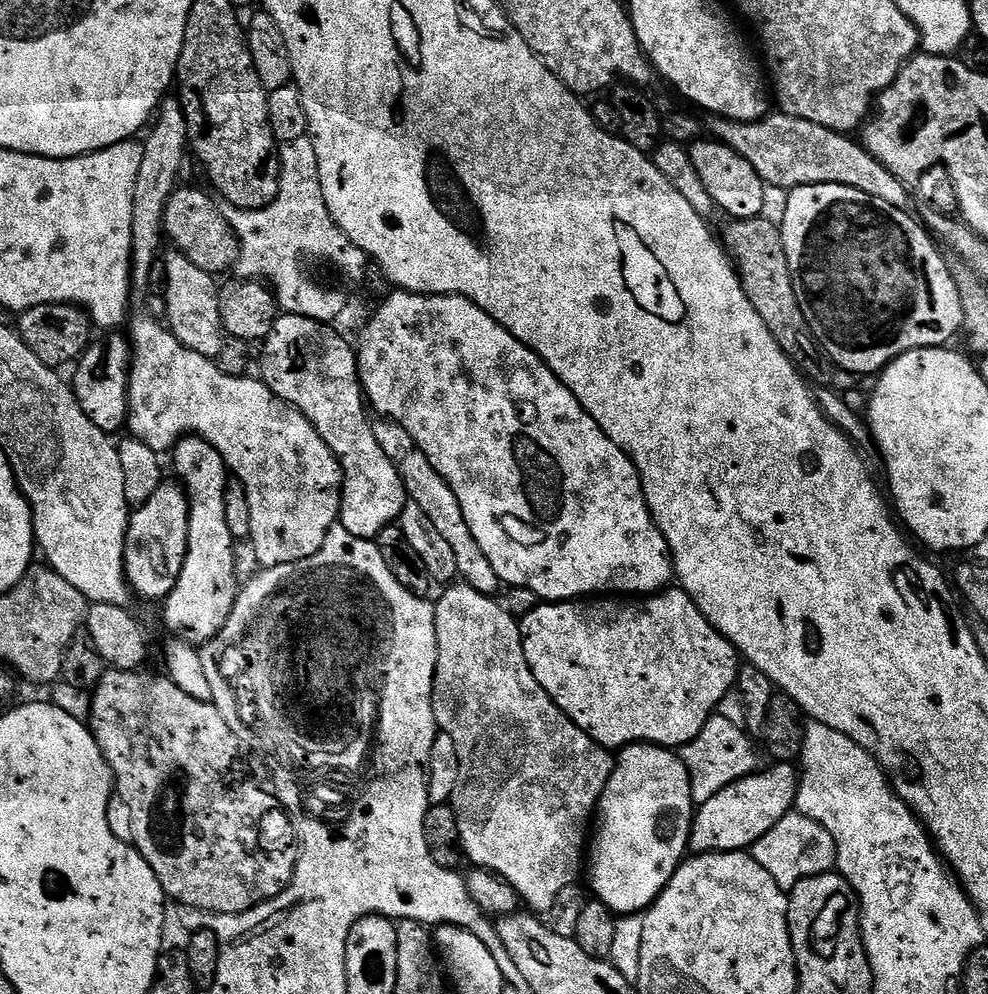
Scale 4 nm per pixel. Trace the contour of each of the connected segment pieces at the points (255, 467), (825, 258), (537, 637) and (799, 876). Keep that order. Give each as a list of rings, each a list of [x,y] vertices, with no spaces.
[[[140,316],[136,321],[134,320],[131,321],[131,324],[133,323],[132,369],[129,372],[127,369],[126,372],[126,384],[128,380],[128,428],[132,431],[129,433],[135,439],[141,440],[146,446],[150,446],[150,450],[161,454],[171,450],[183,436],[195,434],[206,438],[206,442],[210,442],[210,446],[214,446],[218,450],[218,454],[222,454],[229,473],[242,482],[242,486],[246,490],[246,498],[250,498],[250,545],[252,544],[252,552],[256,555],[257,565],[260,568],[282,566],[286,562],[298,562],[302,558],[310,558],[310,554],[316,554],[325,542],[327,532],[340,519],[340,497],[342,495],[340,464],[336,461],[336,456],[330,450],[330,446],[326,446],[326,442],[318,434],[318,430],[314,430],[312,423],[293,404],[287,404],[285,400],[274,395],[264,385],[263,380],[250,380],[246,376],[222,374],[222,370],[217,366],[215,359],[202,354],[194,354],[194,350],[184,346],[172,333],[171,328],[165,326],[161,321],[160,325],[158,321],[151,320],[148,316]]]
[[[838,184],[804,185],[791,189],[787,193],[788,201],[784,204],[784,221],[779,221],[781,240],[786,250],[790,274],[794,282],[794,294],[798,294],[798,306],[802,306],[802,314],[806,314],[806,322],[810,326],[817,344],[825,357],[836,368],[855,372],[857,377],[864,378],[873,372],[879,373],[892,360],[899,358],[903,352],[912,352],[916,348],[938,348],[947,345],[964,327],[962,302],[958,298],[958,286],[952,277],[952,269],[945,253],[938,247],[937,241],[930,235],[927,227],[919,219],[912,217],[911,211],[903,212],[890,206],[878,198],[871,197],[862,190]]]
[[[669,586],[643,598],[581,598],[571,602],[537,603],[529,616],[519,621],[520,636],[524,640],[526,662],[550,698],[594,742],[609,750],[627,748],[629,744],[658,744],[662,748],[683,749],[702,734],[702,726],[719,709],[722,698],[733,691],[742,667],[742,657],[736,647],[698,610],[698,606],[679,586]]]
[[[791,810],[772,829],[758,838],[751,846],[750,855],[770,873],[778,886],[790,890],[798,882],[811,876],[831,872],[836,866],[836,843],[834,838],[818,822],[806,818],[799,810]]]

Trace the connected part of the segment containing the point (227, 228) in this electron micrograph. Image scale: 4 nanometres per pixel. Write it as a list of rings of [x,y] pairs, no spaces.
[[[177,187],[170,198],[164,215],[164,235],[170,241],[171,247],[183,256],[190,258],[196,266],[213,274],[221,274],[233,267],[240,257],[240,241],[236,232],[224,216],[221,205],[211,195],[207,196],[200,188]]]

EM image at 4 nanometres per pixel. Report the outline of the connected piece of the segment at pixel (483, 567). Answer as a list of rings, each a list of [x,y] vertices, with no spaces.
[[[377,419],[372,424],[372,429],[374,438],[378,438],[378,446],[386,450],[386,458],[394,462],[404,488],[408,491],[409,501],[422,506],[426,518],[434,522],[438,534],[442,534],[442,538],[450,545],[450,550],[454,550],[454,562],[458,562],[459,579],[474,590],[478,590],[478,594],[495,597],[501,591],[502,581],[498,578],[498,574],[494,574],[494,566],[490,566],[490,558],[482,554],[482,546],[478,546],[474,534],[470,534],[470,526],[466,526],[466,518],[462,514],[462,506],[458,506],[458,498],[454,498],[454,490],[450,490],[442,474],[438,474],[438,470],[430,466],[430,458],[422,454],[416,438],[393,420]]]

